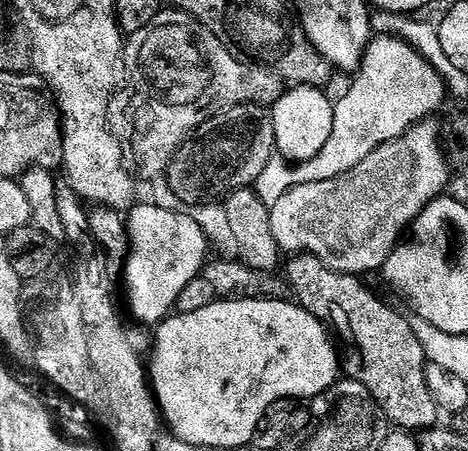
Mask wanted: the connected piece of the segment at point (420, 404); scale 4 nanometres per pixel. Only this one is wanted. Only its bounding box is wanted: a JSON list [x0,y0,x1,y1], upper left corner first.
[287,253,441,433]

